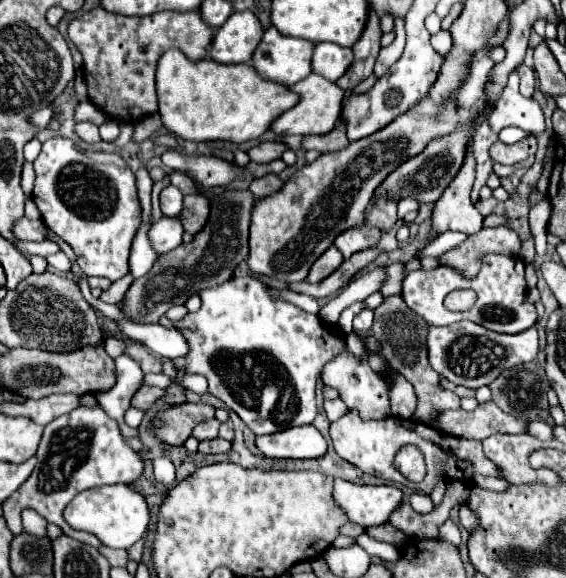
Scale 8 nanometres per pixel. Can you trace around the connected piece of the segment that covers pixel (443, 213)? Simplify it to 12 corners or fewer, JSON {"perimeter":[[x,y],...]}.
{"perimeter":[[471,146],[457,178],[435,202],[429,238],[447,230],[475,234],[483,216],[469,198]]}

